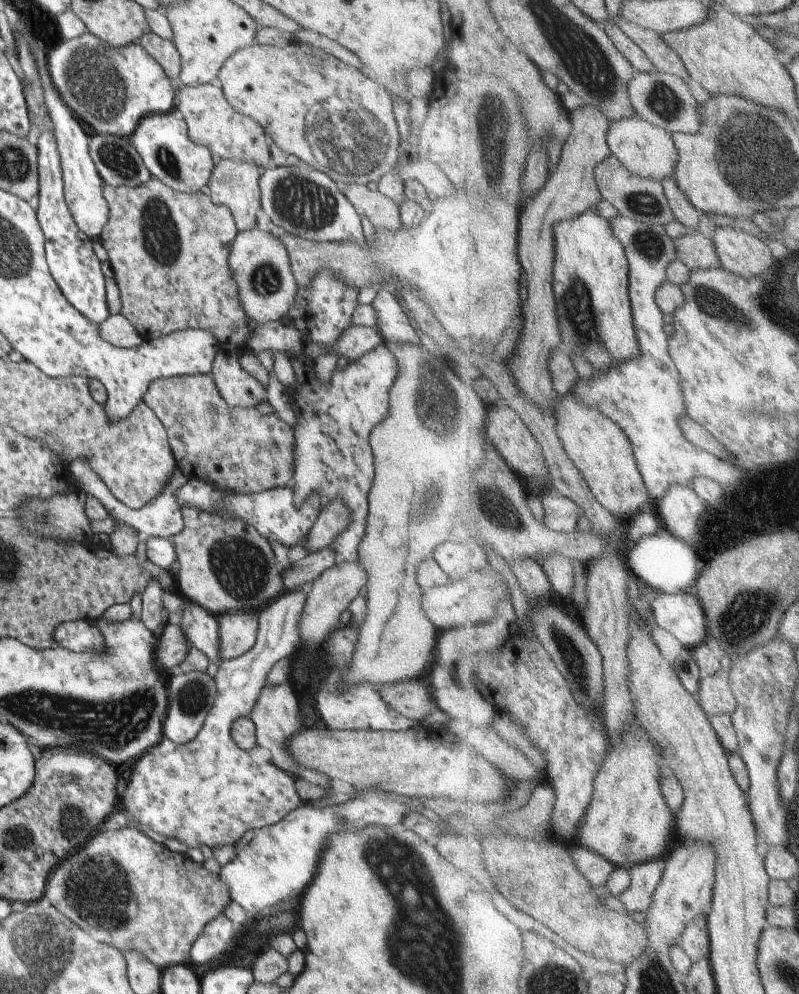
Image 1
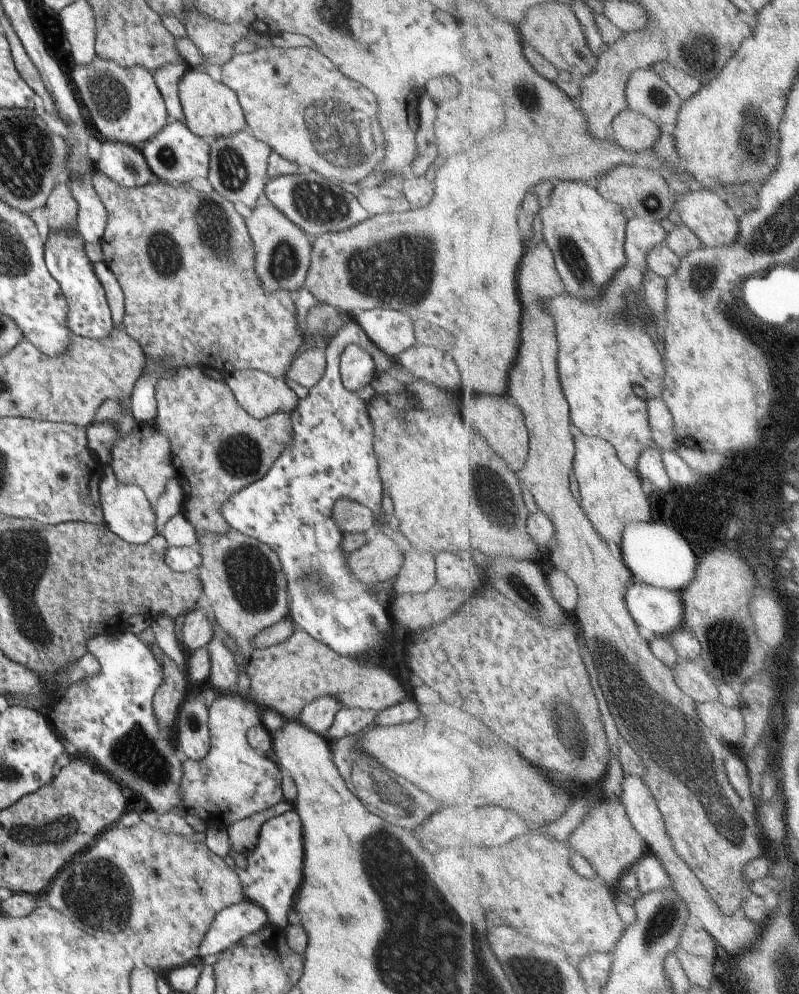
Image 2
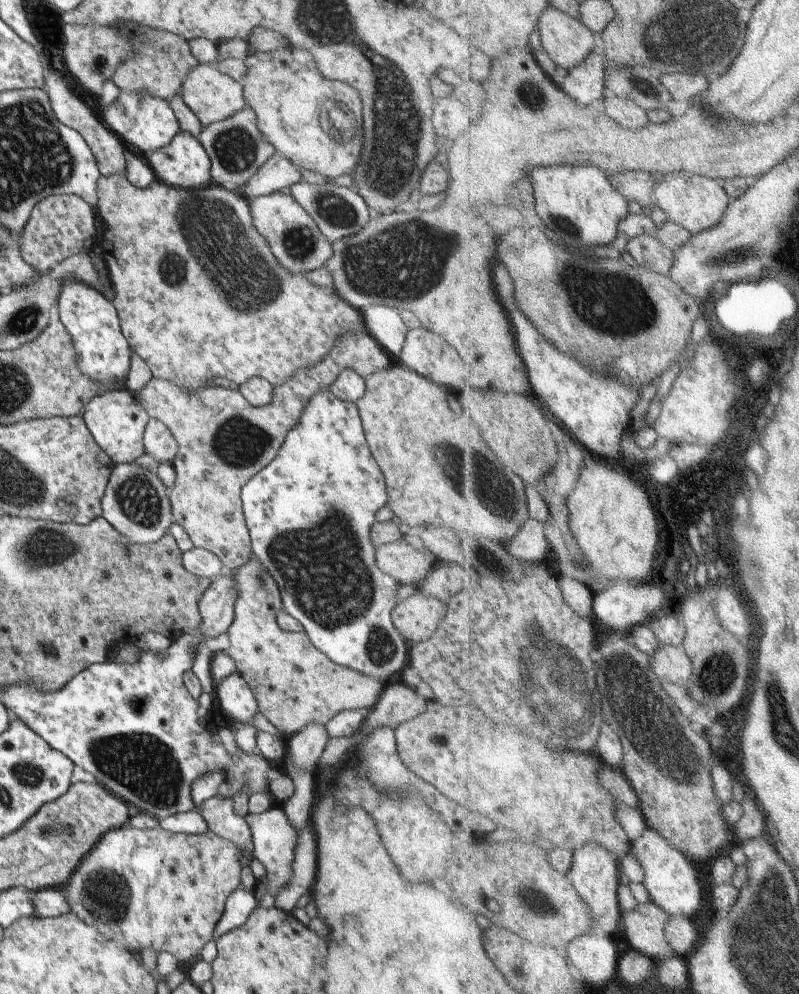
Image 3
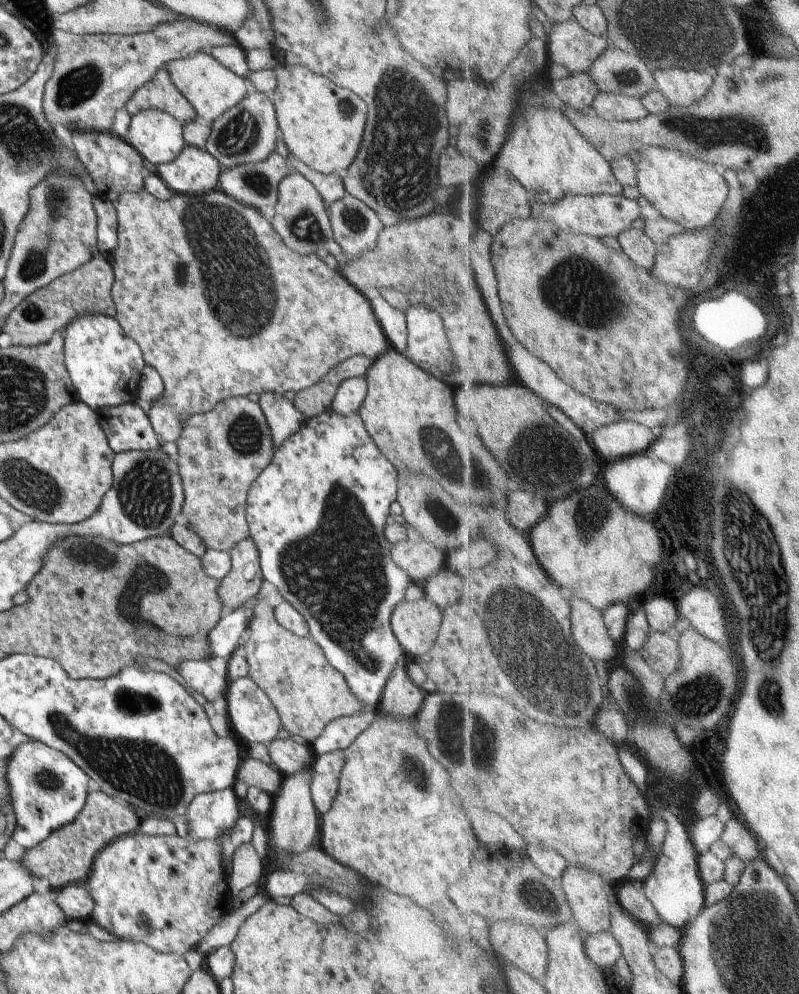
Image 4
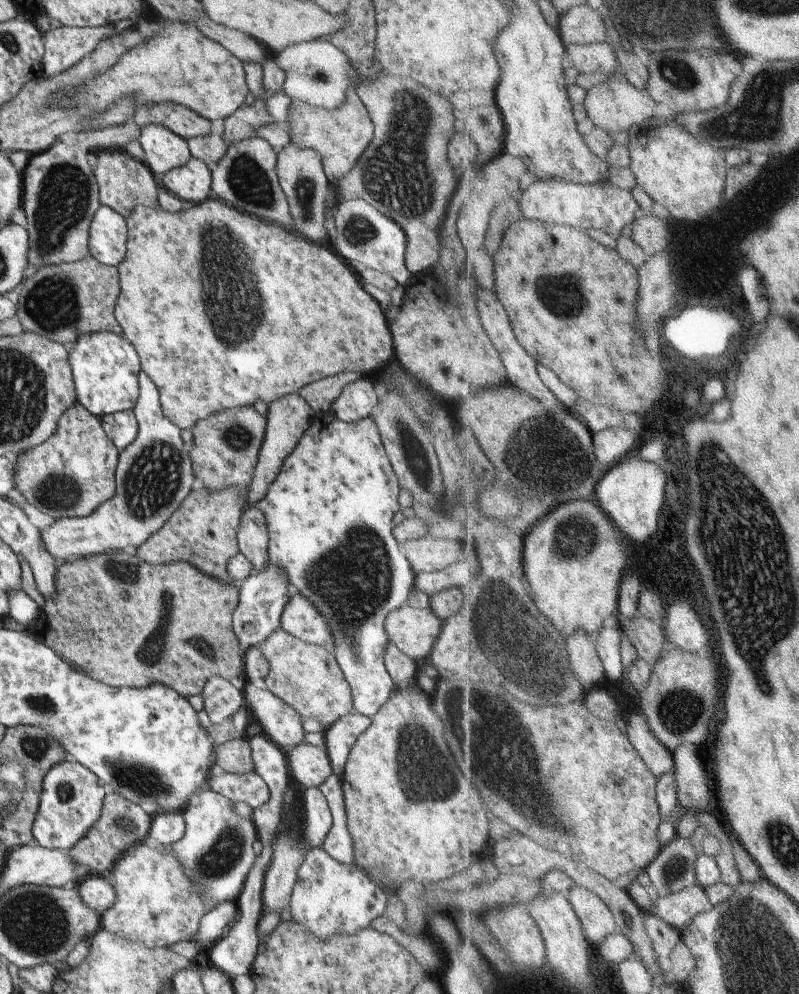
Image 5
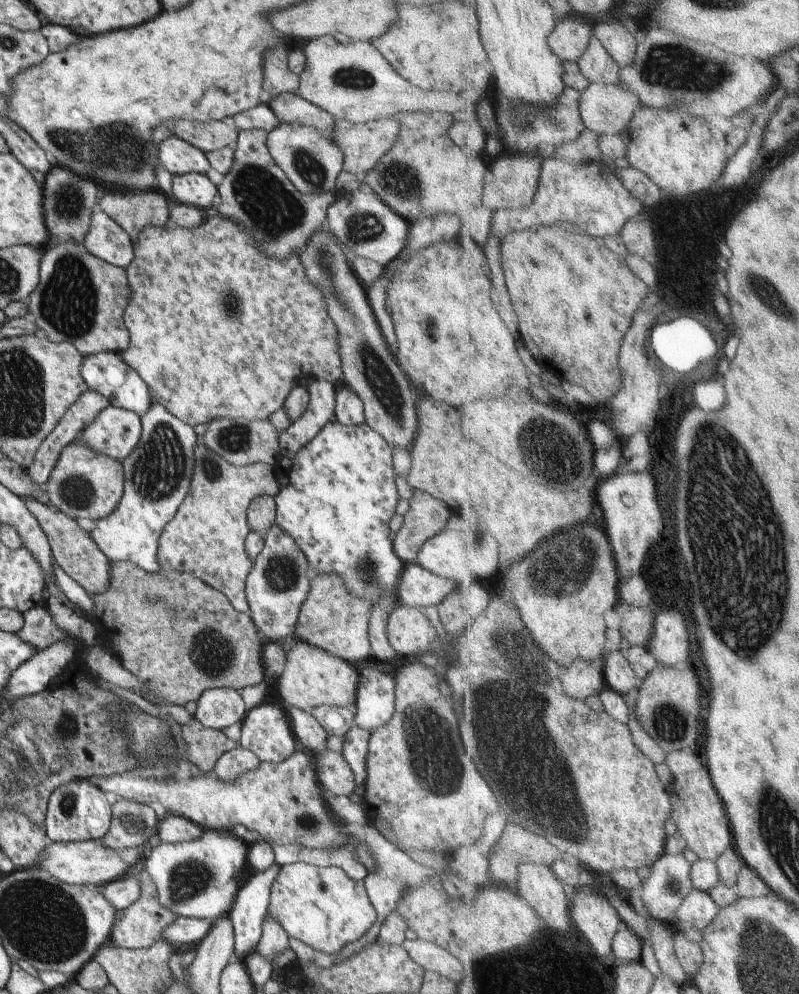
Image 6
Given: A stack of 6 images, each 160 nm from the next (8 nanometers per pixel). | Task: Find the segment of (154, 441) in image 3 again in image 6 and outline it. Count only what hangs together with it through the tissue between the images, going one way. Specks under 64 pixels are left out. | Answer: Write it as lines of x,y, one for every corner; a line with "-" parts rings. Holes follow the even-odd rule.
214,209
205,211
204,215
202,223
191,228
177,225
173,228
166,225
160,227
145,225
138,232
134,247
132,247
133,258
125,268
130,299
126,308
123,309
122,319
128,330
128,345
124,351
118,354
118,357
141,377
153,399
163,405
169,414
187,423
191,428
196,424
205,424
205,422
216,418
267,419
272,412
282,408
284,398
297,384
299,378
323,379
330,385
341,378
338,332
328,315
321,289
307,278
297,253
291,253
290,257
284,259
268,257
256,247
250,236
232,220
217,214

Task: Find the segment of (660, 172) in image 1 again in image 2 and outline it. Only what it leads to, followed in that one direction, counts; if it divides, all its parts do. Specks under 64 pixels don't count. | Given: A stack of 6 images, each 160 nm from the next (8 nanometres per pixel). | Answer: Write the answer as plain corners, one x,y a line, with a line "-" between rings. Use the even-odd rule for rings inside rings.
628,108
613,121
613,140
627,151
652,149
663,129
649,117

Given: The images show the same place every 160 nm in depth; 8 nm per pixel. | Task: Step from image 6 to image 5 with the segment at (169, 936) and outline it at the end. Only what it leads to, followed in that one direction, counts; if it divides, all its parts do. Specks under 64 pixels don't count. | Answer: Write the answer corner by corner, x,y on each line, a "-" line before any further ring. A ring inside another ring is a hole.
224,900
206,912
198,922
197,932
194,934
193,942
199,941
203,946
211,946
221,932
227,930
227,924
235,916
236,900

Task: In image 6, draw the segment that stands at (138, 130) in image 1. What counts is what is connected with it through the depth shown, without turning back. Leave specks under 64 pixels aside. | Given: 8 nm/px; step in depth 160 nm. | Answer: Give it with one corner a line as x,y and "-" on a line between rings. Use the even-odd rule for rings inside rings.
205,173
172,175
171,200
191,205
202,211
211,210
217,203
216,186

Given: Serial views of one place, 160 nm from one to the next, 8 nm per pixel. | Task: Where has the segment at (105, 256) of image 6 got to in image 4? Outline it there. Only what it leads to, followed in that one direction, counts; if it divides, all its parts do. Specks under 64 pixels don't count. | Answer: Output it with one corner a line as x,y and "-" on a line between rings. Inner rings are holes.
93,198
92,205
96,216
96,247
101,255
109,256
117,239
116,212
109,201

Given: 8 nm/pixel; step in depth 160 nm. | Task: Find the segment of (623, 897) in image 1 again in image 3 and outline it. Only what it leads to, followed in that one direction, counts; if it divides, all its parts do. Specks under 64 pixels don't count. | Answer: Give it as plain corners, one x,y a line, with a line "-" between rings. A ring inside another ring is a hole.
650,827
632,843
630,854
638,861
645,873
643,886
655,902
671,917
692,917
699,912
703,902
703,890
699,884
699,872
693,860
682,853
670,840

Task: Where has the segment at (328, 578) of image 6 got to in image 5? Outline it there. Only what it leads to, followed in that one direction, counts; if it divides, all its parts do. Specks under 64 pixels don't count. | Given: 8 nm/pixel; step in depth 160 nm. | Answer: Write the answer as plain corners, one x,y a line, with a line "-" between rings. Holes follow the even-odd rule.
303,595
286,600
279,615
280,627
300,641
332,650
333,641
324,618

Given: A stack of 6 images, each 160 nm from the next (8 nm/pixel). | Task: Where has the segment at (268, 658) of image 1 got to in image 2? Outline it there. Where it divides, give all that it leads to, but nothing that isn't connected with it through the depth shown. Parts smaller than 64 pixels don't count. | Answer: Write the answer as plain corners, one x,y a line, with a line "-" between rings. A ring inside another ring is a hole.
235,692
216,694
215,699
208,707
208,749
206,755
199,760
187,759
181,756
182,765
182,782
178,786
179,804
172,812
180,817
195,816
204,820
207,825
219,826
226,828
238,820
247,818
257,812
263,812
270,806
277,804
282,798
280,789
280,780
283,773
273,762
270,756
257,754
247,742
246,730
261,724
260,710
251,696
242,697

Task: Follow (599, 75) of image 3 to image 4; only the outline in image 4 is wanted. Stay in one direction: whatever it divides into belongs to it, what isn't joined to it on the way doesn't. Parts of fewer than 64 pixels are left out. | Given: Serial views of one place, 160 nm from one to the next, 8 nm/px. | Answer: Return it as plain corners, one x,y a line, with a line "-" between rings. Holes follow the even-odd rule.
570,73
568,77
553,80
551,84
556,98
577,110
593,107
595,99
601,94
600,86
589,73

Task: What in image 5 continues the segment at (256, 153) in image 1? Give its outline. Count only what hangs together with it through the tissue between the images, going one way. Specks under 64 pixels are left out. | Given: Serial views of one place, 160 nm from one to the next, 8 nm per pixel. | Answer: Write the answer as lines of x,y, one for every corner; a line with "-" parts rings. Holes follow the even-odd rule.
160,19
155,21
154,24
157,24
159,28
152,32
154,35
146,40
147,44
143,43
141,46
127,51
118,58
118,61
109,71
82,83
77,87
78,92
74,95
74,98
70,99
68,103
84,113
98,113
116,103
119,97
131,95
136,100
136,106
152,105
153,103
175,103
186,106
208,121
217,120
217,118
222,119
243,103
243,98
245,98
248,89
238,58
235,58
219,43
205,38
204,34
201,34
201,31
192,23
178,23
177,21

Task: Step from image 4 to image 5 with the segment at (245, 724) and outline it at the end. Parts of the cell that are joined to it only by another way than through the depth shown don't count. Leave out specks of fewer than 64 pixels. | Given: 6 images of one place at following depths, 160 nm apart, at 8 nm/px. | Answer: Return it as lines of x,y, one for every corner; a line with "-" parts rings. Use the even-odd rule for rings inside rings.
245,681
241,689
246,710
250,714
251,729
263,733
270,741
277,745
277,748
286,753
291,747
303,741
302,720
300,716
287,703
272,695
265,686

